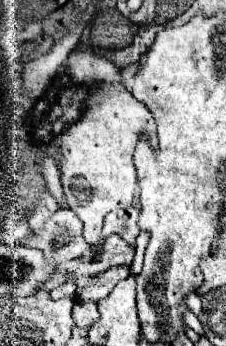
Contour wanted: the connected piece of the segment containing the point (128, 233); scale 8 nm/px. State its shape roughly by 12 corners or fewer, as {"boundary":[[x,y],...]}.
{"boundary":[[137,209],[105,217],[101,238],[119,234],[135,247],[140,233]]}

